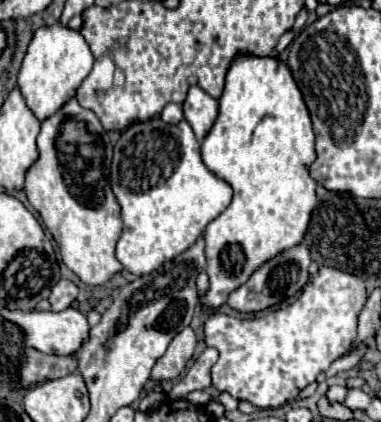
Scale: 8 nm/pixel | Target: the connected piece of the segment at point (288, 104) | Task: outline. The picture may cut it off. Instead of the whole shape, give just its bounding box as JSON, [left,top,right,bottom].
[199,55,317,309]

